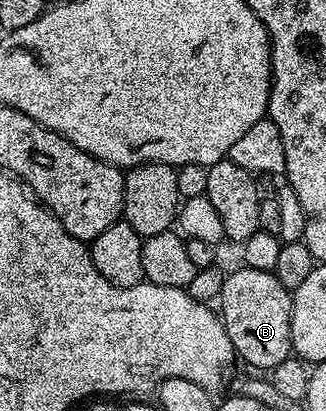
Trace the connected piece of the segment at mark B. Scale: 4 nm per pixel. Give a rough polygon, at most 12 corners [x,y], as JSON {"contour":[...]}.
{"contour":[[239,267],[217,305],[240,362],[292,356],[292,294]]}

